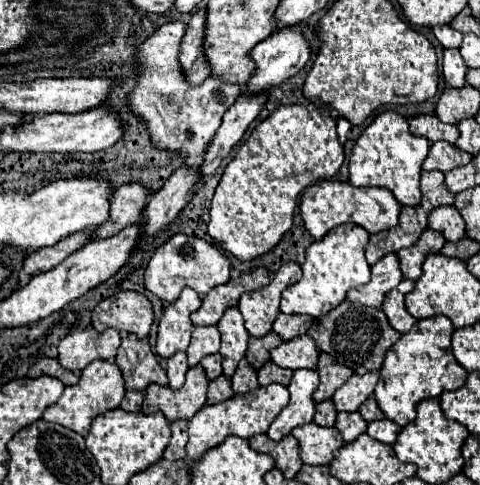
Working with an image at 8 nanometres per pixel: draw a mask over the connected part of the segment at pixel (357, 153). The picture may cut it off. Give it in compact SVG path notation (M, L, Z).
M395 111L379 113L369 127L359 135L349 157L349 181L357 187L385 187L401 205L417 205L421 163L429 153L429 141L409 133L409 125L403 115Z

